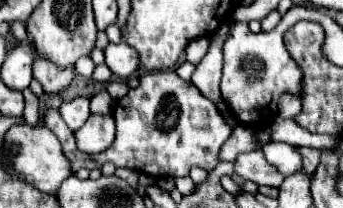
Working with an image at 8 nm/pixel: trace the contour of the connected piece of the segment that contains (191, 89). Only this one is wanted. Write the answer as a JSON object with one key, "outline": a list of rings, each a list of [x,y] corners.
{"outline":[[[162,71],[160,75],[156,73],[146,73],[144,77],[140,77],[140,85],[132,91],[128,91],[128,95],[124,99],[118,99],[114,103],[114,119],[116,119],[116,139],[114,143],[102,151],[102,153],[85,154],[81,152],[77,146],[74,132],[71,131],[63,121],[58,109],[46,109],[44,113],[44,125],[56,133],[62,150],[68,161],[70,161],[70,169],[72,173],[76,173],[78,169],[86,167],[86,169],[102,169],[104,163],[114,163],[116,167],[128,167],[128,169],[136,169],[144,175],[152,175],[152,177],[186,177],[190,167],[200,167],[206,171],[212,171],[218,165],[218,151],[224,145],[224,141],[230,137],[234,123],[226,117],[222,117],[222,113],[216,109],[216,105],[212,105],[212,101],[208,101],[190,81],[184,81],[176,75],[176,71]]]}

